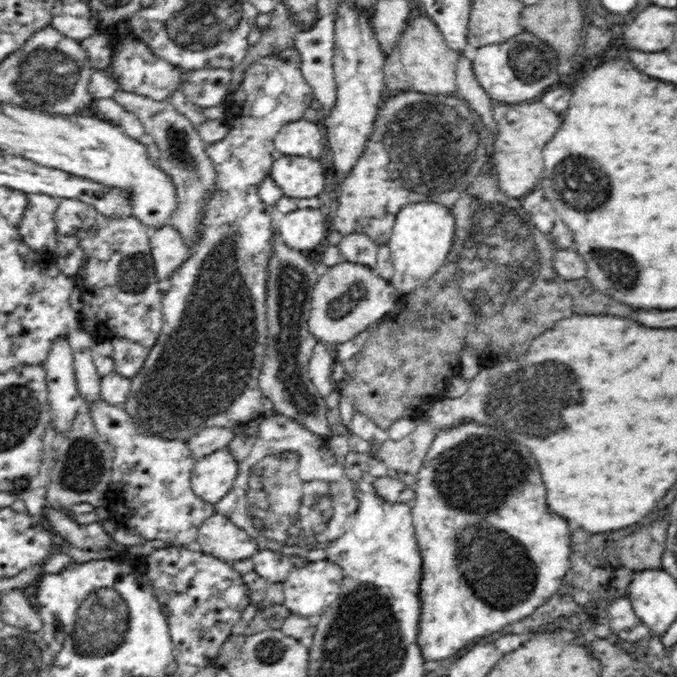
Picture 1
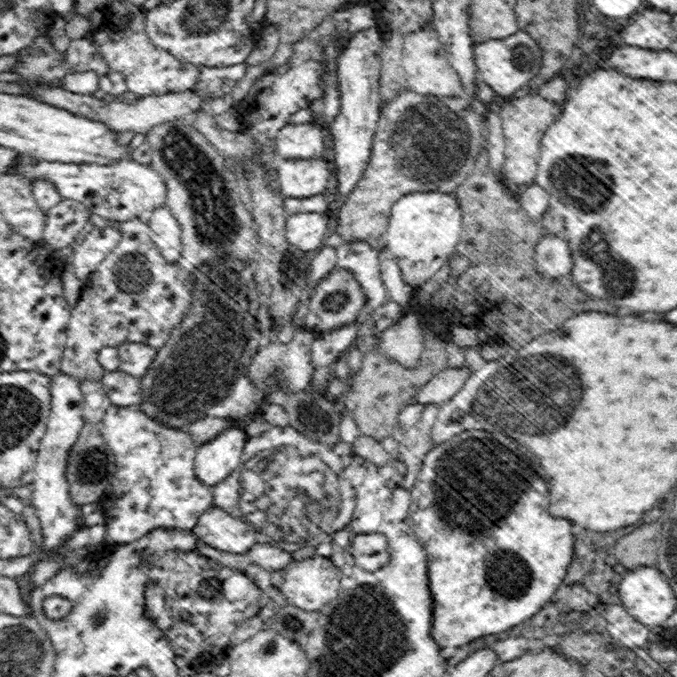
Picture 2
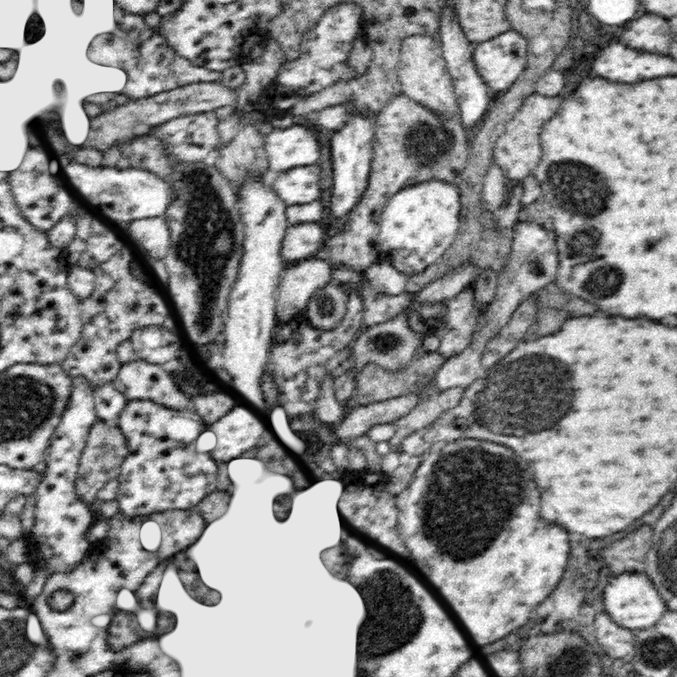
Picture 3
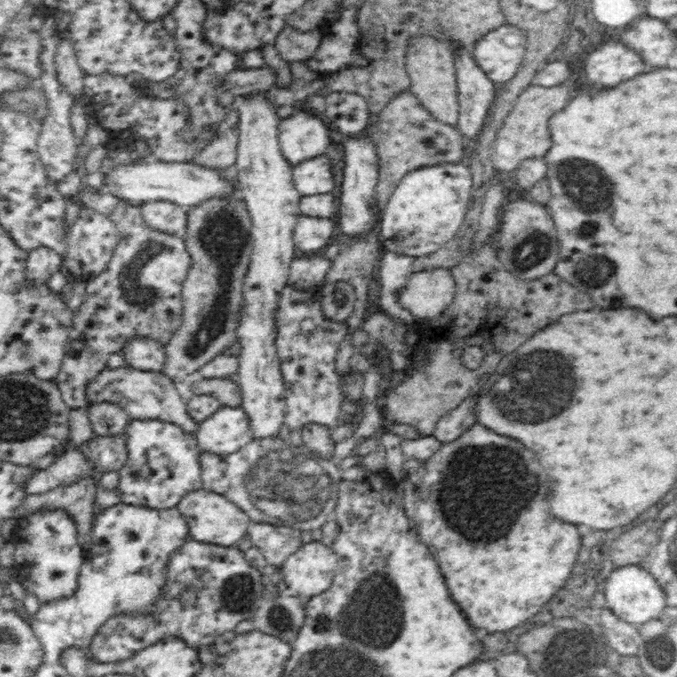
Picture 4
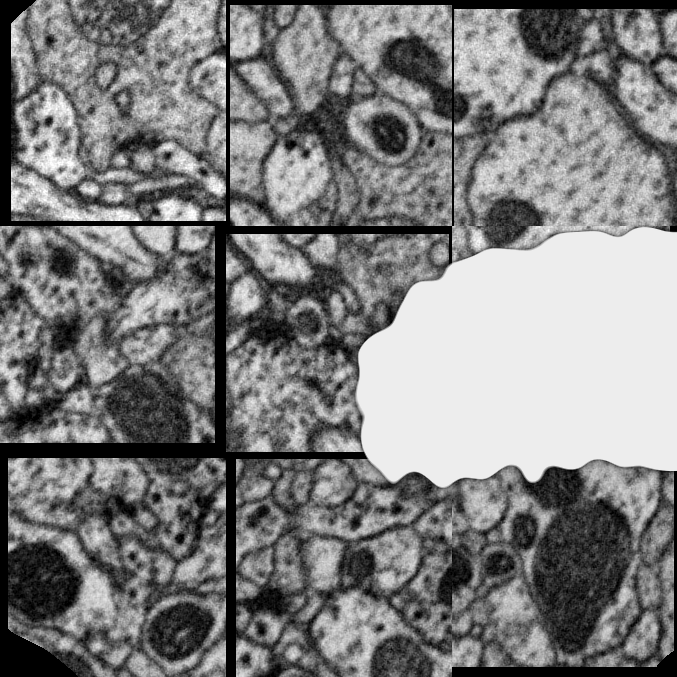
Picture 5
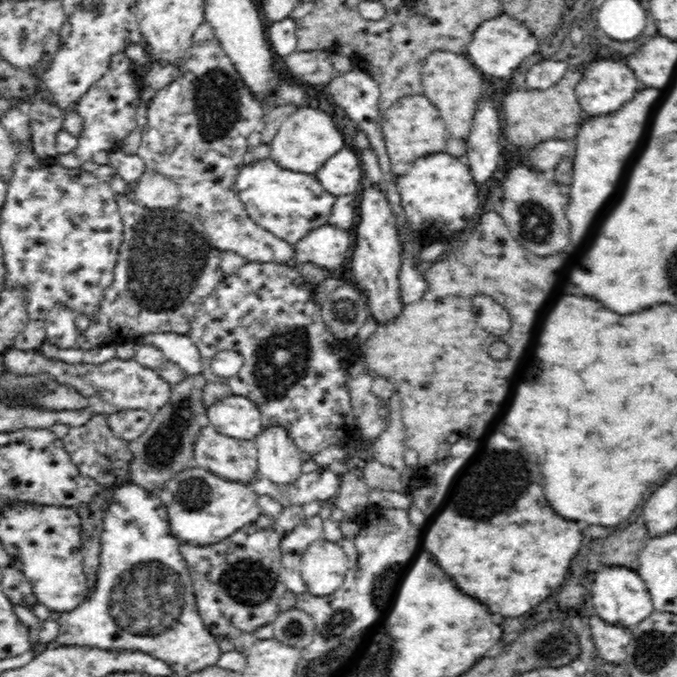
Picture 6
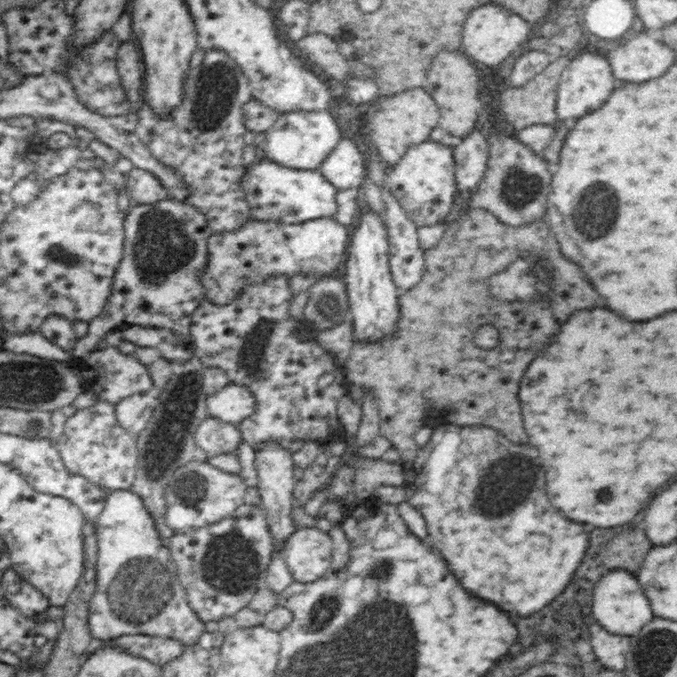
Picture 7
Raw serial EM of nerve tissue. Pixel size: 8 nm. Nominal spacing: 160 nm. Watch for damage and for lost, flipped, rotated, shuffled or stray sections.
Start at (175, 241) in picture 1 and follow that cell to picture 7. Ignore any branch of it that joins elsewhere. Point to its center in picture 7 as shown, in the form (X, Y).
(144, 188)

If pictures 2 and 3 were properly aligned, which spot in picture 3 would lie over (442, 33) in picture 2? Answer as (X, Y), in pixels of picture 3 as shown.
(439, 35)

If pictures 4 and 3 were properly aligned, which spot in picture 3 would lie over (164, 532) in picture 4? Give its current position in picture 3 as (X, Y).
(172, 525)

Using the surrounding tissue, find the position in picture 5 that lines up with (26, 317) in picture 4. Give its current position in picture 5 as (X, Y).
(118, 560)

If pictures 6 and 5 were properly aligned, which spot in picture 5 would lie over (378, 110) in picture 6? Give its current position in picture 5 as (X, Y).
(202, 151)

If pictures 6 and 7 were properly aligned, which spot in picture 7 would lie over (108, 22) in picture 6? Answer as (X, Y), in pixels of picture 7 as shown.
(105, 20)

